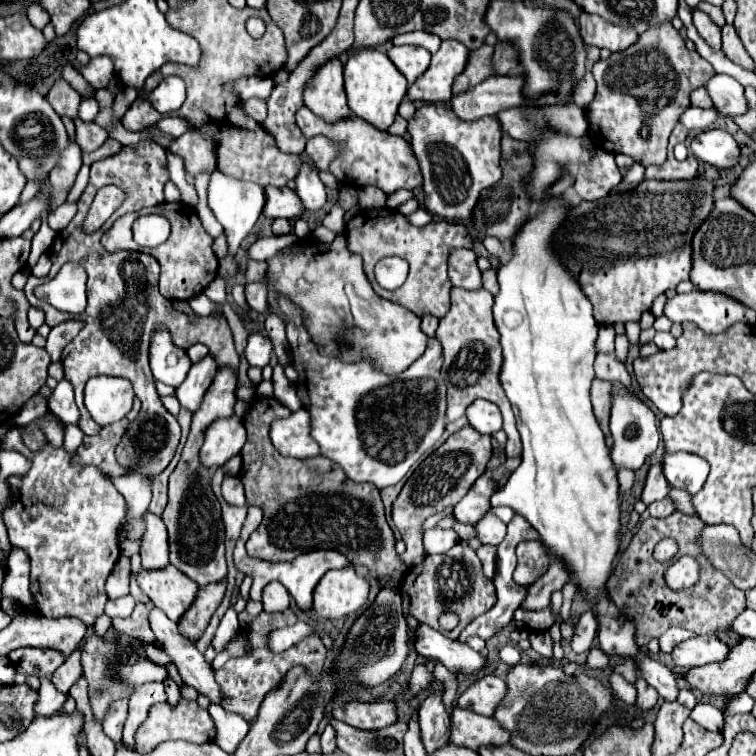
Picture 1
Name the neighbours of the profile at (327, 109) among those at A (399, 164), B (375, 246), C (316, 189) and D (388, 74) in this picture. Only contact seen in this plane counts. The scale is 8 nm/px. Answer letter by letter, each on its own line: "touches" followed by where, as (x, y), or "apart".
A: touches (322, 117)
B: apart
C: apart
D: touches (345, 91)

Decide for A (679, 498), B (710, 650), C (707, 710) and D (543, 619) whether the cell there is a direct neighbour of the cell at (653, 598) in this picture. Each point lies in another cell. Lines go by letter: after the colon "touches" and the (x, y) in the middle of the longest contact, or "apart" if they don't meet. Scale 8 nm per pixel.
A: touches (684, 513)
B: touches (707, 634)
C: apart
D: apart

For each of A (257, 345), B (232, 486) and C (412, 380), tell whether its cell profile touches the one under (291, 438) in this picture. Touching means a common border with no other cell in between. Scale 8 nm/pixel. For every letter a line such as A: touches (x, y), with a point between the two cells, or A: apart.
A: apart
B: apart
C: touches (309, 429)

